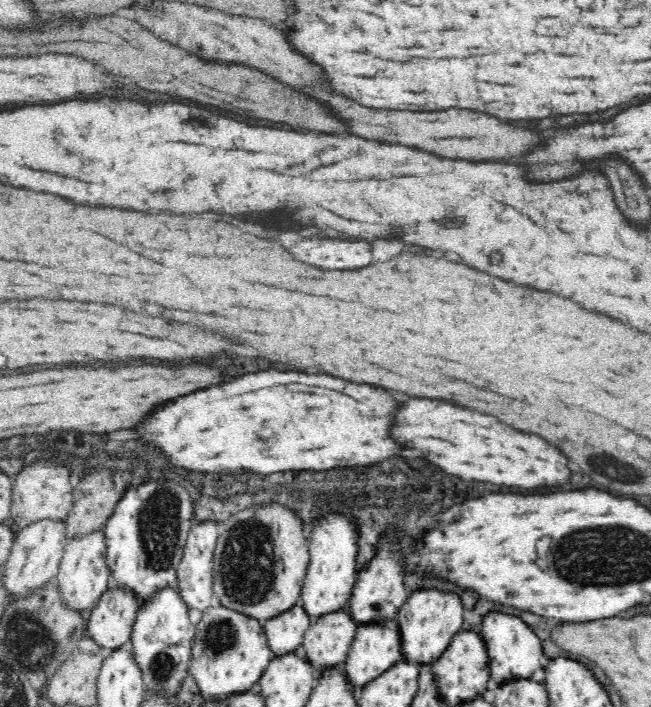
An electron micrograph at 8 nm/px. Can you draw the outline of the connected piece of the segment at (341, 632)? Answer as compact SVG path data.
M348 610L329 614L310 624L297 655L312 665L315 684L324 673L342 668L357 629Z

